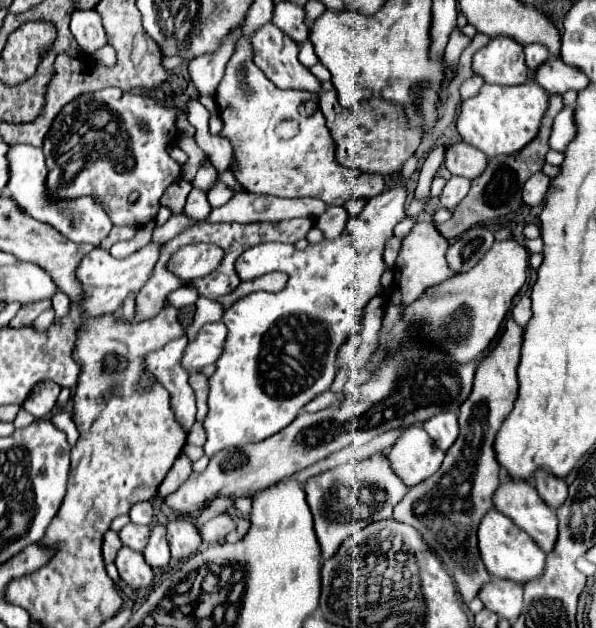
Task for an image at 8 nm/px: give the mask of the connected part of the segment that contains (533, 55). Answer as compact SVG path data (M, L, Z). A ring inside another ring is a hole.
M529 45L525 47L525 57L527 57L527 67L529 73L533 75L533 71L537 71L539 65L543 65L549 59L549 51L545 47L537 47L537 45Z

